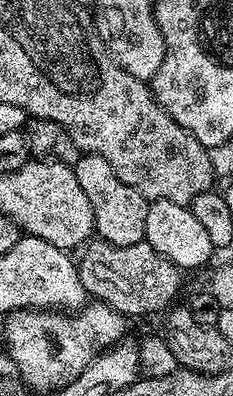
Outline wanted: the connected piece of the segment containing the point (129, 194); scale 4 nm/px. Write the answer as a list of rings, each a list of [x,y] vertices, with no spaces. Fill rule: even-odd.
[[[84,154],[74,167],[78,186],[82,186],[86,199],[90,201],[90,210],[94,210],[95,235],[114,246],[134,246],[141,243],[146,234],[146,210],[149,200],[138,194],[134,186],[126,186],[126,182],[122,182],[122,178],[114,174],[114,166],[110,166],[106,158]]]

